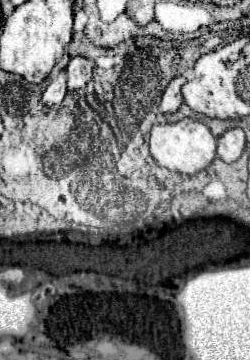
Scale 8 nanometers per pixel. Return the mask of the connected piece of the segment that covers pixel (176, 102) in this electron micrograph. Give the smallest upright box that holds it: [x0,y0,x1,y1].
[161,77,185,115]

